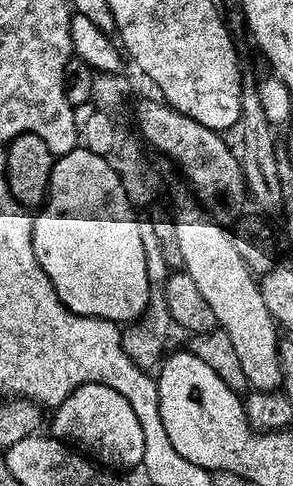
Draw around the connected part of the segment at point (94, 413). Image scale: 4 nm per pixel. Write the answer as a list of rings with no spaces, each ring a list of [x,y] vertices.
[[[87,381],[84,385],[69,389],[51,412],[53,412],[51,436],[65,443],[71,443],[77,450],[95,458],[101,466],[139,466],[143,462],[142,425],[138,423],[138,415],[134,415],[130,403],[122,399],[118,391],[97,381]]]

